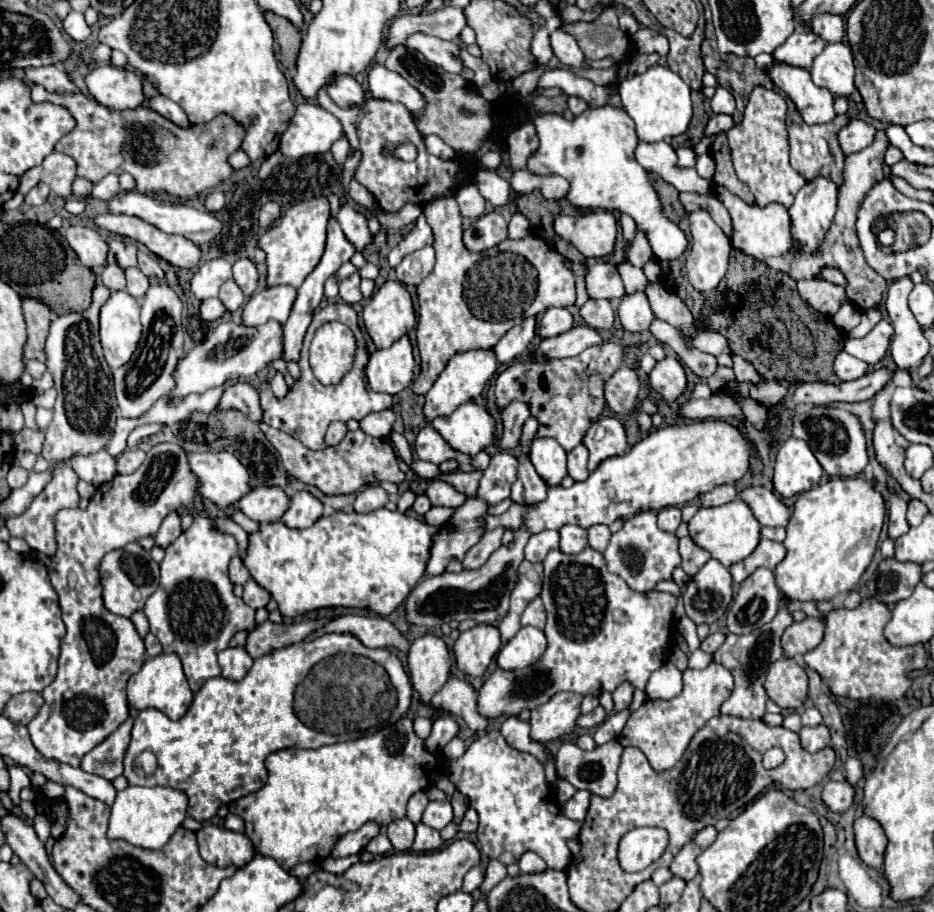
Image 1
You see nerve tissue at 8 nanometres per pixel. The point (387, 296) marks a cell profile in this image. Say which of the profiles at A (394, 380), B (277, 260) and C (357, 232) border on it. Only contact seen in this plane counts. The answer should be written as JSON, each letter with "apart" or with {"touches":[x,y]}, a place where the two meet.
{"A":{"touches":[393,343]},"B":"apart","C":"apart"}

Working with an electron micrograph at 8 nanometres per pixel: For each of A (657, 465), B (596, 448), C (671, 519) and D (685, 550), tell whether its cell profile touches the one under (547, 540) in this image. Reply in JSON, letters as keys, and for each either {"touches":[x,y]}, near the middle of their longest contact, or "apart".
{"A":{"touches":[544,530]},"B":"apart","C":"apart","D":"apart"}

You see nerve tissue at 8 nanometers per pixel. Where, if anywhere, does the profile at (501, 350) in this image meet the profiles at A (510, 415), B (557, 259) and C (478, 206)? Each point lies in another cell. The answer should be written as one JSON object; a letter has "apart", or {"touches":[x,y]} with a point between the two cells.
{"A":"apart","B":{"touches":[512,327]},"C":"apart"}

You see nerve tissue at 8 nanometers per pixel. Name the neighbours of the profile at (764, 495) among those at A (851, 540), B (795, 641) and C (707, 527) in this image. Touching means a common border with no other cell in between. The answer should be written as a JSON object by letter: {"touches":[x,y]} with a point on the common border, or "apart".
{"A":{"touches":[789,518]},"B":"apart","C":{"touches":[750,509]}}

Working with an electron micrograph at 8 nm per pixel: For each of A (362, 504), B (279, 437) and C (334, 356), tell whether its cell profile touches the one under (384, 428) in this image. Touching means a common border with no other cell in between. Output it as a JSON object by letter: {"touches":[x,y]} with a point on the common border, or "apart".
{"A":"apart","B":{"touches":[371,435]},"C":"apart"}

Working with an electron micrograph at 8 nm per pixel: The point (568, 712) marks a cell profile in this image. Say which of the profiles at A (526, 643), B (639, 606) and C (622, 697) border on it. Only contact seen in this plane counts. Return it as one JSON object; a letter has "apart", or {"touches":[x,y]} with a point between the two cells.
{"A":"apart","B":{"touches":[556,693]},"C":"apart"}

